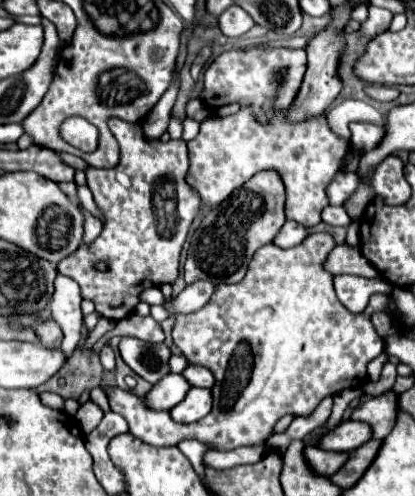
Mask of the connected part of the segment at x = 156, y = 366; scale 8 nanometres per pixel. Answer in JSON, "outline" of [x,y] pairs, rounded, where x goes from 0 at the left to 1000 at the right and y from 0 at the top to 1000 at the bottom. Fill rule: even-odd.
{"outline":[[[294,679],[289,683],[289,716],[299,732],[342,764],[352,764],[361,776],[386,768],[410,752],[405,724],[414,708],[395,692],[352,692],[323,679]]]}

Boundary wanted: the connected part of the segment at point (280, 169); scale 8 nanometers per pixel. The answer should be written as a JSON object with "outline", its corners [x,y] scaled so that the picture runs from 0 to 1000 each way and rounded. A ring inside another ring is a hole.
{"outline":[[[578,216],[564,232],[506,236],[482,248],[477,276],[453,284],[453,369],[477,381],[496,413],[520,417],[622,345],[651,341],[675,353],[689,377],[689,442],[737,458],[757,458],[776,446],[771,429],[790,413],[786,377],[819,345],[848,292],[795,264],[786,228],[733,244],[699,244],[694,224],[699,216],[660,224],[641,252],[612,236],[607,216]]]}

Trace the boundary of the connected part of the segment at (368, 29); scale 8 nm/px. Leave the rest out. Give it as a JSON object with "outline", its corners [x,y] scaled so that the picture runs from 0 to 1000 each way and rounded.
{"outline":[[[892,14],[887,18],[887,38],[872,46],[872,67],[882,75],[906,75],[916,67],[925,67],[940,46],[945,46],[945,26],[935,18],[916,18],[916,14]]]}

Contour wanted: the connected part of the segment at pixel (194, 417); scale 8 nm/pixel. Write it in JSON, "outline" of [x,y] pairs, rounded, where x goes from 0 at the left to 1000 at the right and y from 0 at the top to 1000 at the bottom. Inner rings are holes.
{"outline":[[[463,780],[443,808],[434,808],[424,821],[410,825],[410,837],[429,853],[467,853],[496,841],[511,825],[511,788],[506,784],[477,784]]]}

